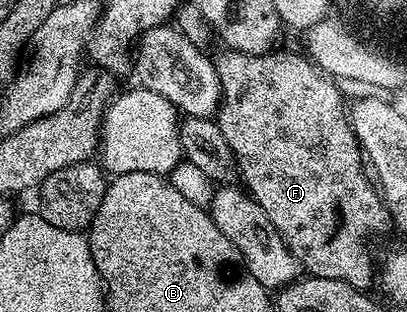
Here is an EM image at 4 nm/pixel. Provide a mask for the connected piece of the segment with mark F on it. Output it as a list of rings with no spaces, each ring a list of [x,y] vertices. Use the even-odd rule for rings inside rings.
[[[230,48],[223,52],[214,57],[222,94],[214,120],[234,151],[236,164],[240,166],[240,181],[246,191],[260,204],[262,211],[270,215],[270,223],[274,223],[278,235],[282,235],[290,251],[311,276],[338,279],[355,289],[371,290],[374,261],[372,265],[368,236],[389,224],[390,214],[362,164],[360,143],[352,130],[346,105],[344,109],[344,94],[335,80],[324,70],[317,69],[303,52],[250,55]]]

